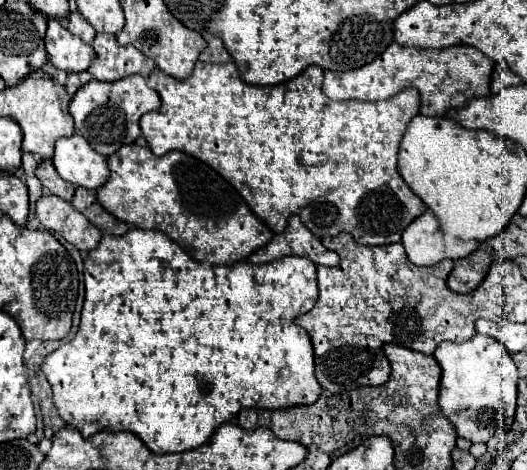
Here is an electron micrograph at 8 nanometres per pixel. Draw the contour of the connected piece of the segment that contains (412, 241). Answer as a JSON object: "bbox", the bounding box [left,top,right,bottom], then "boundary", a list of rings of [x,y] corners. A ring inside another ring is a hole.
{"bbox":[402,211,478,267],"boundary":[[[426,211],[402,233],[402,245],[410,263],[418,267],[430,267],[442,259],[456,261],[468,257],[478,247],[478,241],[462,241],[442,233],[438,217],[432,211]]]}

